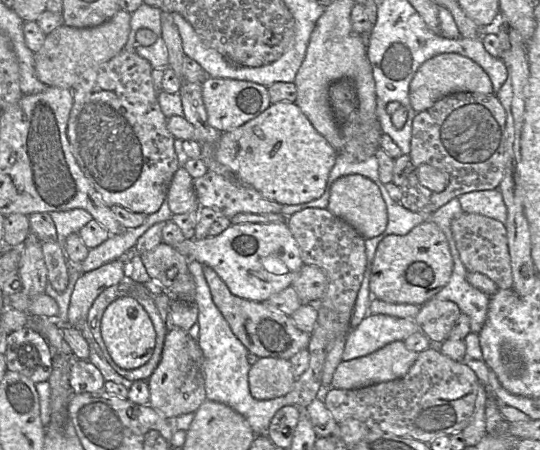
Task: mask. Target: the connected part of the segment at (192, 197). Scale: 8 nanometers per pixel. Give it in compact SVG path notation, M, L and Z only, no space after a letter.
M180 166L175 172L167 192L168 204L173 214L182 214L201 207L193 181L184 166Z

